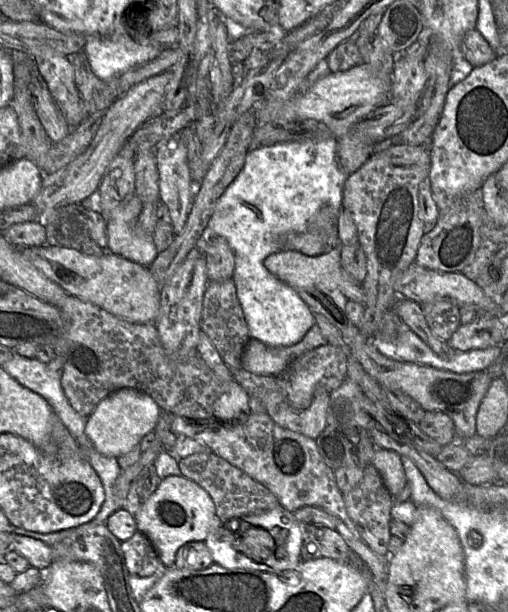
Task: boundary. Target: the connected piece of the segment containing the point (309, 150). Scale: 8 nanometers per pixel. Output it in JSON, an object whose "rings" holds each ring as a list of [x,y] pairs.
{"rings":[[[304,121],[302,126],[305,130],[305,135],[300,139],[270,146],[259,147],[251,150],[247,154],[242,170],[234,179],[234,181],[228,186],[222,196],[217,200],[214,210],[208,220],[207,226],[203,231],[205,232],[203,235],[203,239],[205,239],[205,241],[210,238],[210,235],[215,234],[224,237],[231,246],[235,256],[233,279],[236,286],[237,297],[248,325],[250,337],[254,340],[260,341],[266,346],[271,347],[287,347],[299,343],[315,324],[315,320],[314,312],[306,305],[299,294],[292,287],[290,287],[289,285],[278,279],[271,272],[269,272],[265,267],[264,262],[267,257],[279,252],[280,237],[282,235],[288,233],[304,233],[310,229],[333,230],[334,227],[337,227],[337,215],[339,215],[342,204],[341,187],[346,176],[346,173],[341,170],[338,164],[337,141],[331,135],[331,133],[326,130],[326,126],[322,123],[319,123],[318,121]]]}

